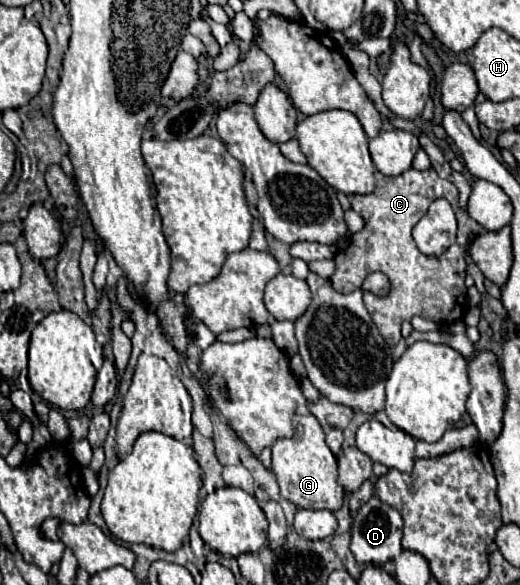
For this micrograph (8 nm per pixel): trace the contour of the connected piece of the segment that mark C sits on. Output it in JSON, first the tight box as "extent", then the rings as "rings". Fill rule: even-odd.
{"extent":[330,169,482,347],"rings":[[[408,169],[398,177],[388,177],[376,171],[376,189],[368,195],[352,195],[350,203],[366,225],[360,233],[350,237],[350,243],[342,251],[336,253],[336,273],[330,277],[332,287],[340,293],[350,293],[354,289],[360,289],[366,275],[374,271],[380,271],[390,279],[388,297],[366,299],[366,309],[390,347],[398,345],[402,339],[402,323],[410,321],[414,315],[432,319],[436,323],[442,321],[442,325],[460,321],[466,313],[464,247],[472,233],[482,233],[482,227],[478,227],[466,211],[458,209],[456,185],[440,179],[434,169]],[[438,197],[448,199],[456,209],[458,239],[442,257],[432,259],[418,251],[412,239],[412,229],[422,219],[422,213],[426,213],[428,205]]]}

